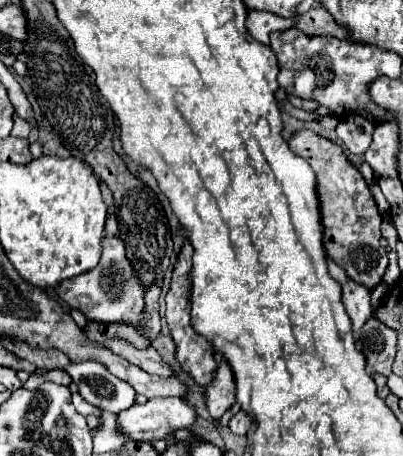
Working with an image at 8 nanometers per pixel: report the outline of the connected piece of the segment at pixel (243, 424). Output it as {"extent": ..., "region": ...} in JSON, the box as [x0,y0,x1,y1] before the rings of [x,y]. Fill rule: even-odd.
{"extent":[229,410,249,436],"region":[[[239,410],[239,412],[229,420],[229,430],[231,430],[233,434],[237,434],[237,436],[245,436],[247,430],[249,430],[249,416],[247,416],[243,410]]]}

